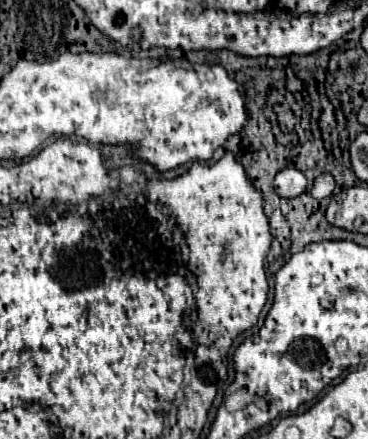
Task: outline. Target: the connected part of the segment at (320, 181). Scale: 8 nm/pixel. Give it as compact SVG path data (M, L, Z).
M320 174L316 180L314 180L314 188L312 188L312 196L314 198L328 198L332 192L334 192L334 188L336 188L336 182L334 182L334 178L330 176L330 174Z

